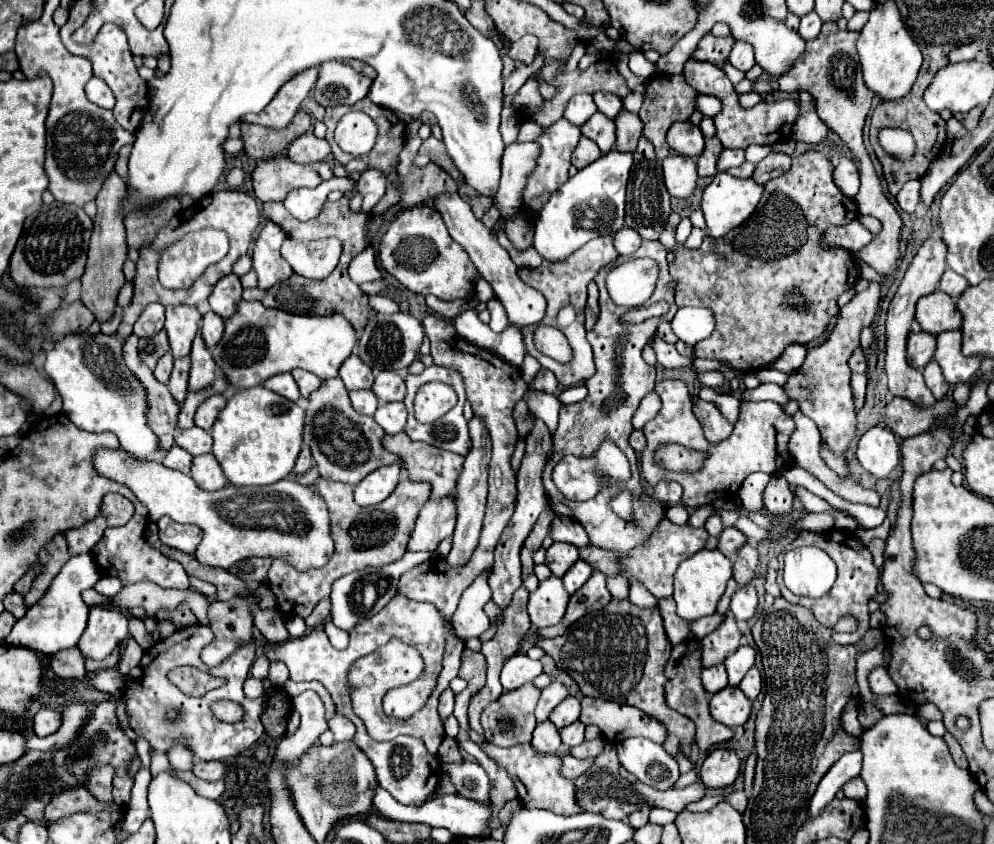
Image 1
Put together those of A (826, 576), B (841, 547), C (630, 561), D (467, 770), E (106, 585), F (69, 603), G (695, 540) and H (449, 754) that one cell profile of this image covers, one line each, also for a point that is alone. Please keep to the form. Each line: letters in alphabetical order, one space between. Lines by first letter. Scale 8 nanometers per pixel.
A
B
C G
D
E
F
H

